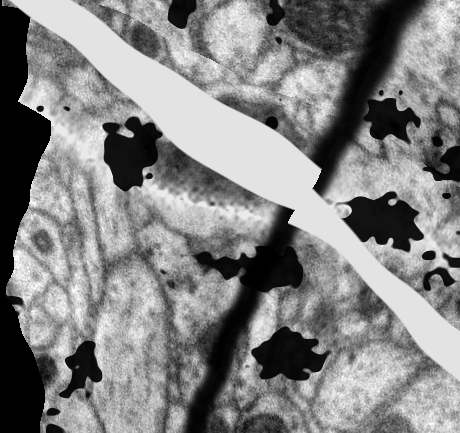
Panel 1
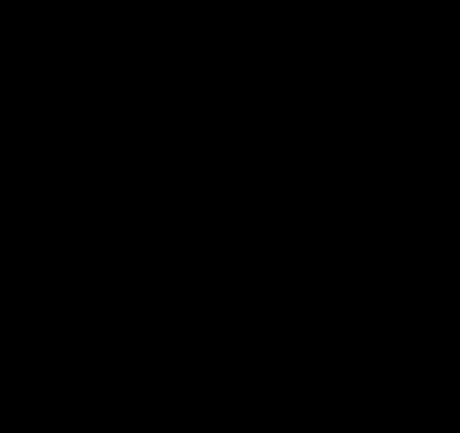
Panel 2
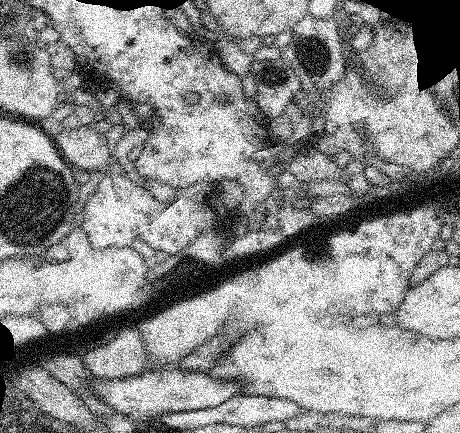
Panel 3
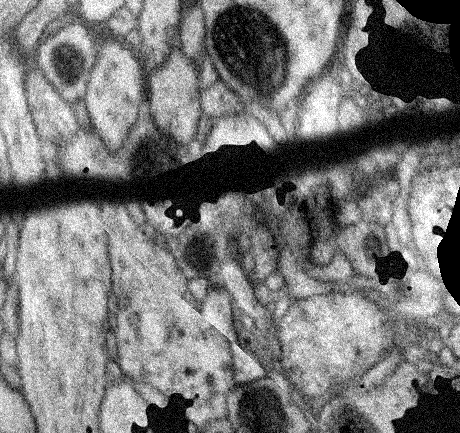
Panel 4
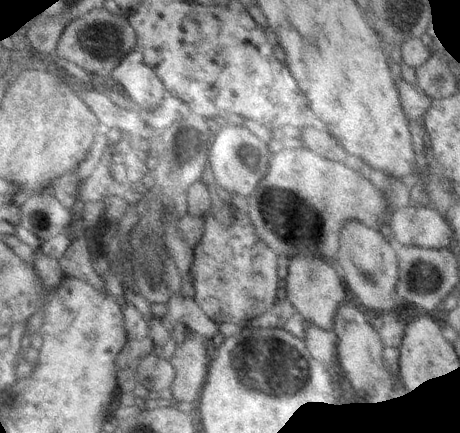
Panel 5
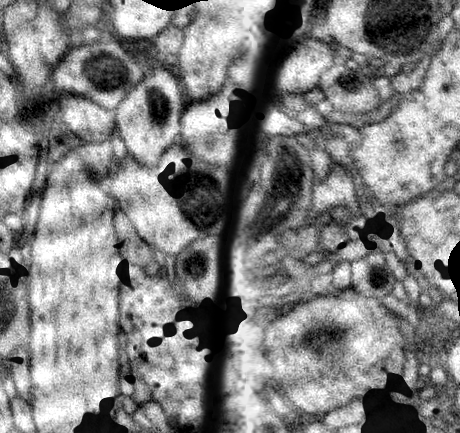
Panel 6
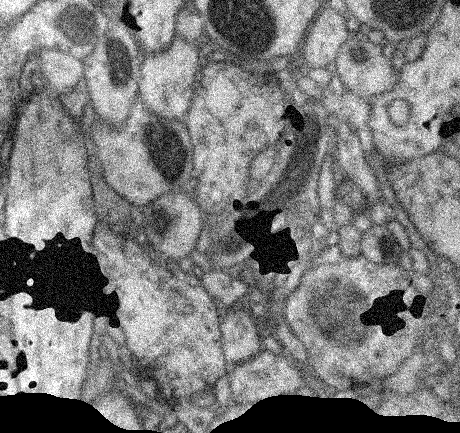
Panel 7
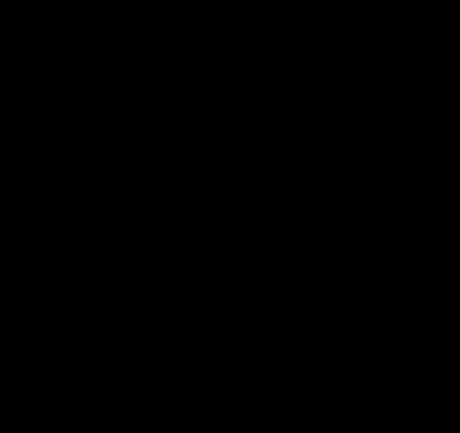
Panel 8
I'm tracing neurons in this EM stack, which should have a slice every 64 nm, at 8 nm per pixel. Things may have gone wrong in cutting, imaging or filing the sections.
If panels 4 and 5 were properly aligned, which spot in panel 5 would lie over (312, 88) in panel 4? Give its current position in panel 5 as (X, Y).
(204, 375)

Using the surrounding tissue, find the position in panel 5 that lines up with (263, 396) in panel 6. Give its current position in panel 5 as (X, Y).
(62, 65)

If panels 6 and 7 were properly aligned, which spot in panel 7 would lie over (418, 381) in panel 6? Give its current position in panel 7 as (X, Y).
(427, 349)

